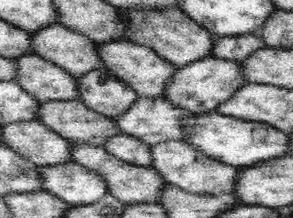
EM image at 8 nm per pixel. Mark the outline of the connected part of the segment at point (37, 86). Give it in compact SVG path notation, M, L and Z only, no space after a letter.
M34 53L17 57L17 82L40 102L80 100L76 77Z

